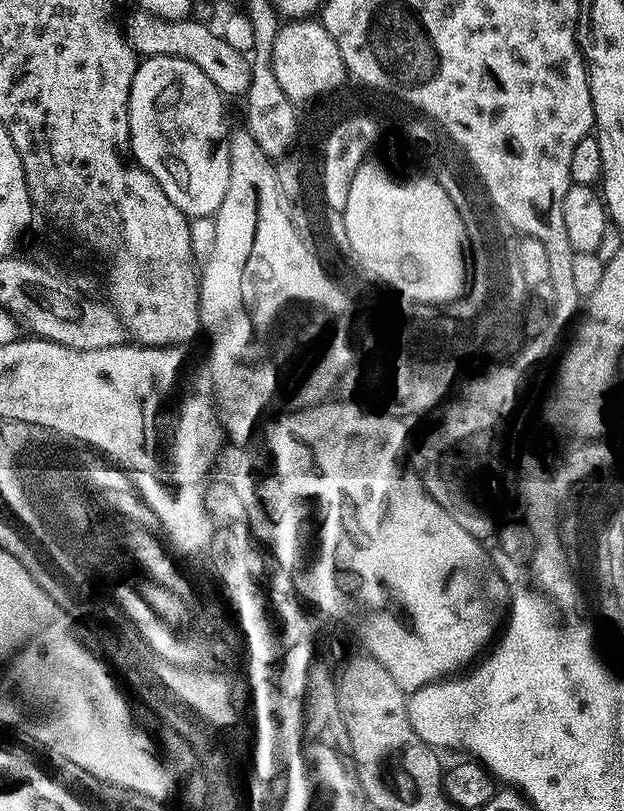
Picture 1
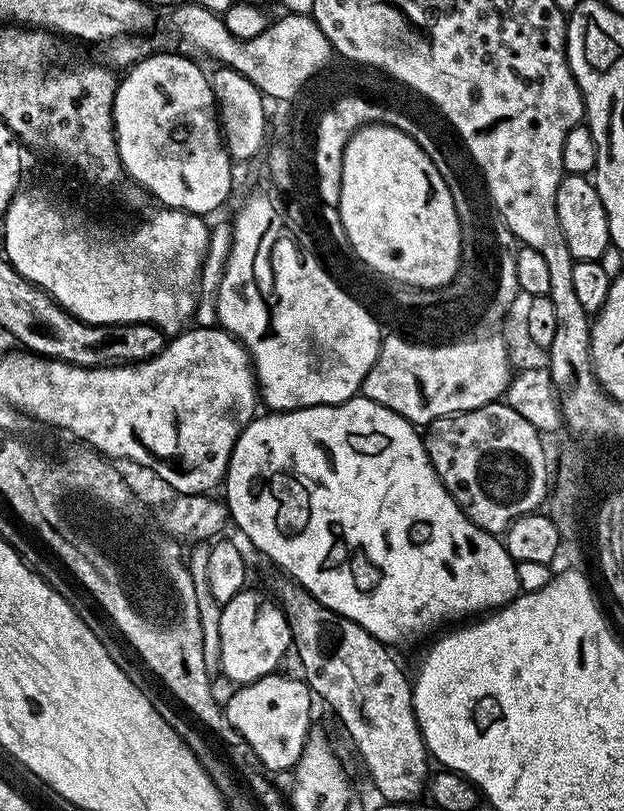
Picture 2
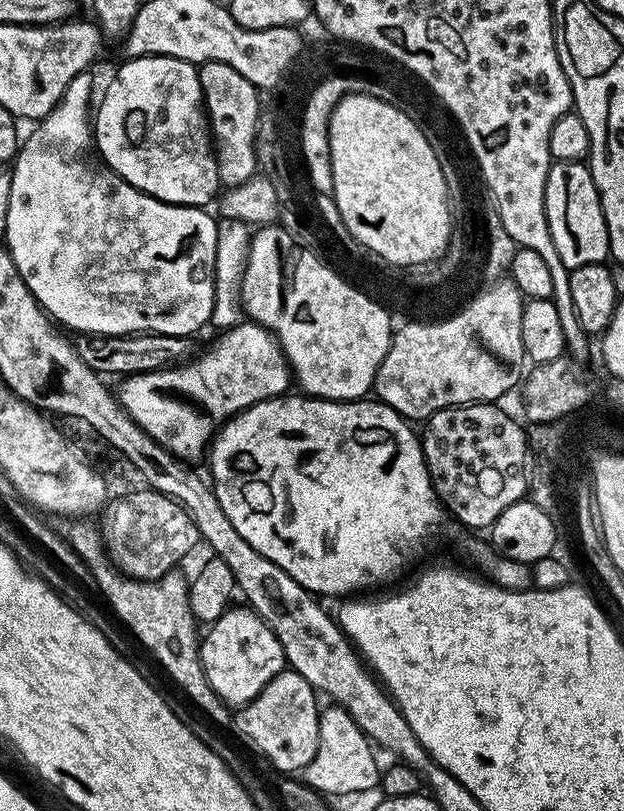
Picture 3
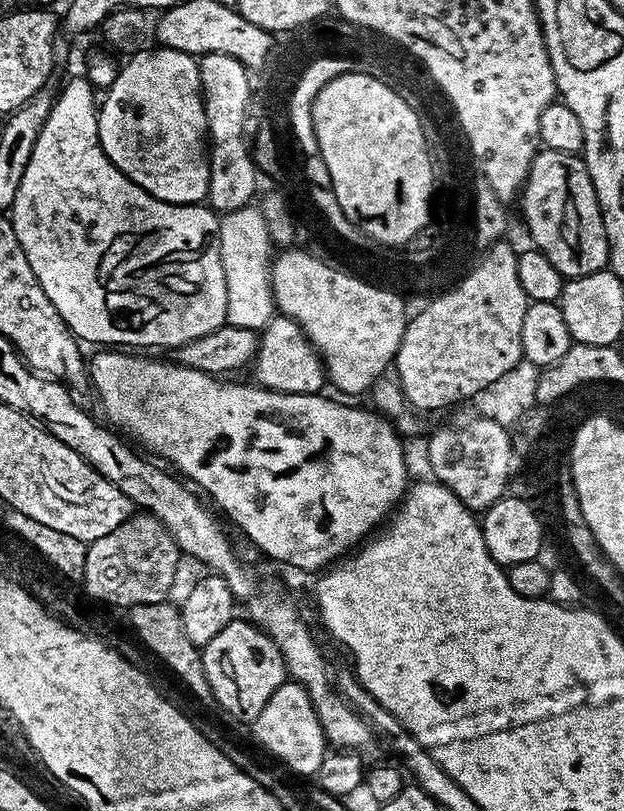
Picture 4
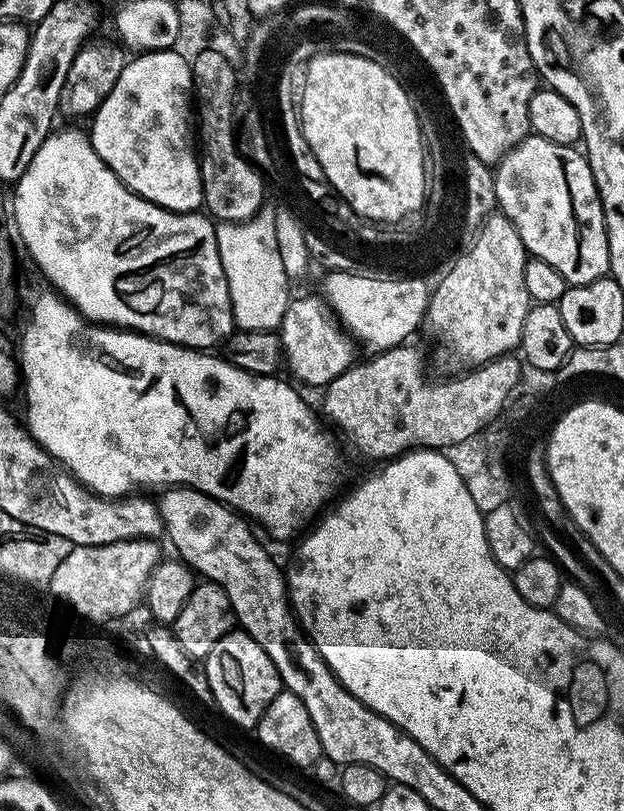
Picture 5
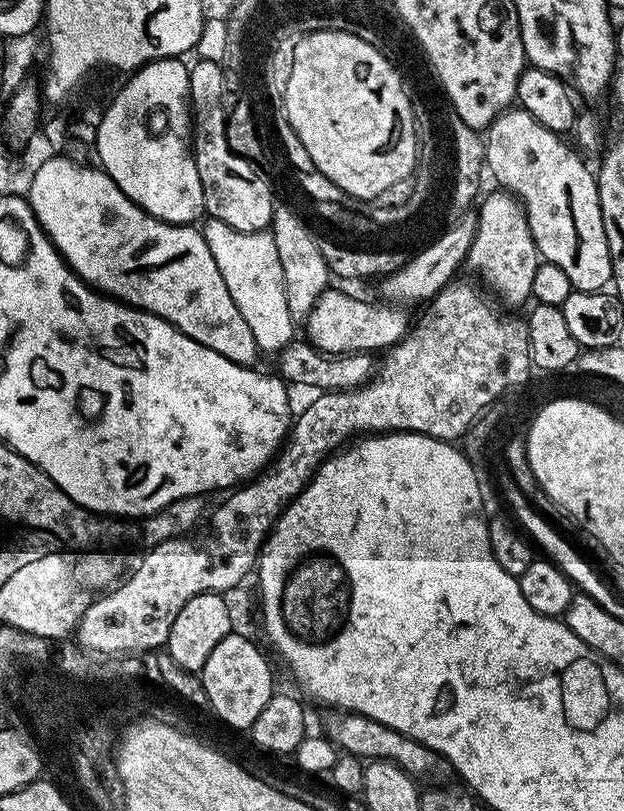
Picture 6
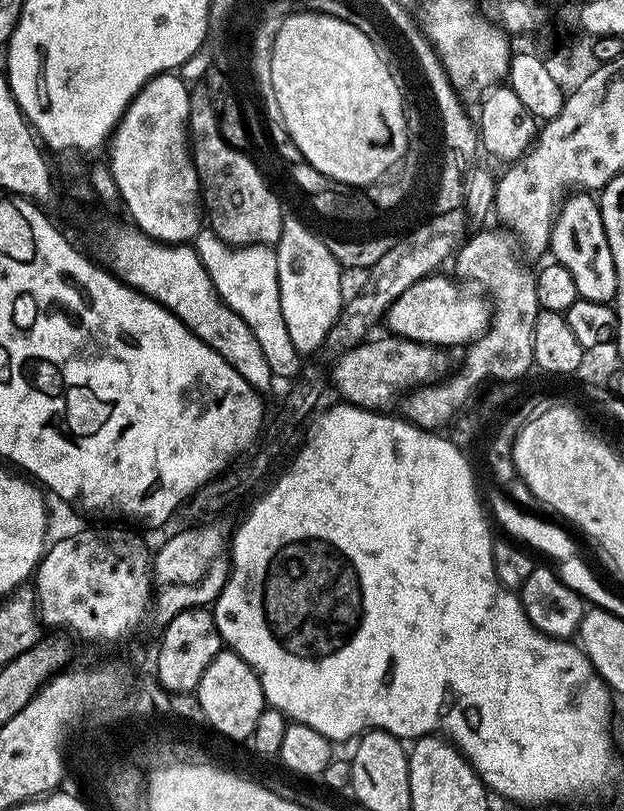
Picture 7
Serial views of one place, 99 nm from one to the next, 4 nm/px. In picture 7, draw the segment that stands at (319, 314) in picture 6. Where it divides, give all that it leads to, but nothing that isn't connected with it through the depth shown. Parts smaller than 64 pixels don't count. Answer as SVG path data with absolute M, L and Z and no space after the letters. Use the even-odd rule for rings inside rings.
M431 274L421 278L420 281L414 282L396 301L392 302L386 313L387 331L391 335L405 336L423 344L467 346L475 342L488 329L490 323L489 301L479 291L457 282L451 275L449 275L450 277L440 275Z

